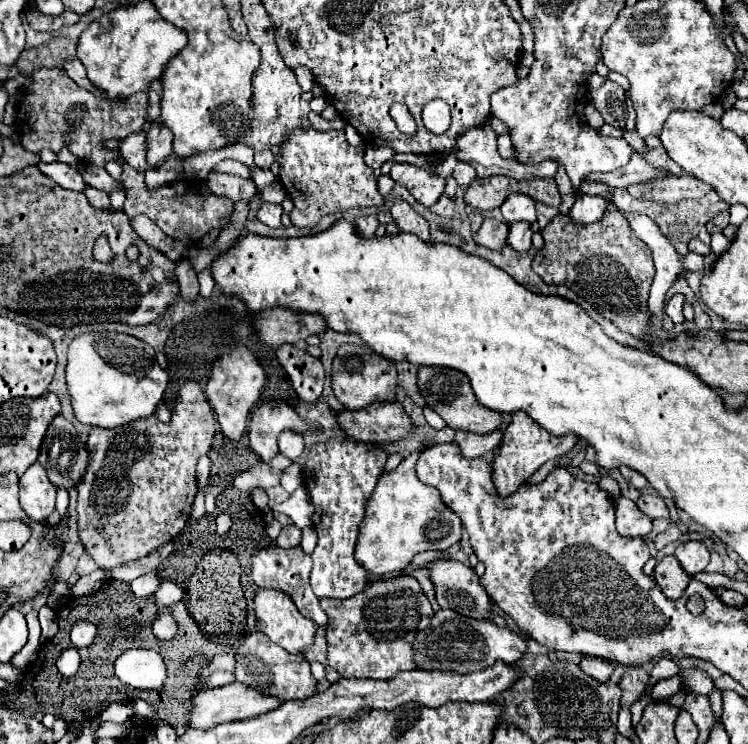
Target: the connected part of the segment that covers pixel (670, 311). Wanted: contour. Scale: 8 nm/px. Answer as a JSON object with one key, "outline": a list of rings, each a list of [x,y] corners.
{"outline":[[[675,294],[669,302],[667,302],[667,316],[675,322],[675,324],[681,324],[685,318],[683,318],[683,304],[685,304],[685,296],[683,294]]]}

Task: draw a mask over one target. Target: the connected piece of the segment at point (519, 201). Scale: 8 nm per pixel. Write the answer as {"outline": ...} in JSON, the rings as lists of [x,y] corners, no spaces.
{"outline":[[[527,194],[507,196],[505,204],[501,204],[503,220],[507,224],[513,222],[535,222],[535,202]]]}

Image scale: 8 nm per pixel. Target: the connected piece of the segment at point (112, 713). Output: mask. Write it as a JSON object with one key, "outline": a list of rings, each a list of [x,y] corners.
{"outline":[[[129,702],[125,704],[111,704],[101,716],[97,718],[98,725],[102,725],[106,722],[125,722],[133,716],[133,708]]]}

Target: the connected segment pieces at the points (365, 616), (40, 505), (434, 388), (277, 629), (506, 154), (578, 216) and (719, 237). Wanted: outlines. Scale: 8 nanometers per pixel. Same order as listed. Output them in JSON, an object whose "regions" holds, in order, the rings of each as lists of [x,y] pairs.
{"regions":[[[[401,574],[387,580],[373,580],[365,592],[351,596],[349,600],[321,600],[323,612],[329,616],[327,622],[327,658],[329,666],[335,668],[345,678],[393,678],[403,670],[415,670],[413,660],[413,640],[433,616],[433,608],[419,582],[413,576]]],[[[39,462],[29,466],[19,480],[21,508],[35,522],[43,522],[51,516],[55,510],[55,492],[57,488],[49,482],[45,468],[41,468]]],[[[419,368],[419,390],[425,402],[451,426],[453,430],[465,430],[473,434],[489,434],[495,430],[501,430],[505,418],[499,412],[481,408],[477,404],[477,398],[473,396],[473,388],[469,384],[469,378],[463,372],[457,372],[453,368]]],[[[259,590],[255,596],[255,614],[269,640],[291,654],[305,652],[315,640],[317,624],[305,618],[285,592]]],[[[501,134],[497,138],[497,146],[500,155],[504,159],[508,159],[511,161],[516,161],[513,158],[514,147],[512,145],[510,136],[508,134]]],[[[577,196],[577,202],[573,204],[573,208],[569,210],[569,218],[575,224],[591,224],[597,222],[603,216],[607,202],[599,196]]],[[[716,232],[711,234],[711,252],[717,256],[721,256],[725,250],[729,247],[731,240],[729,240],[722,232]]]]}

